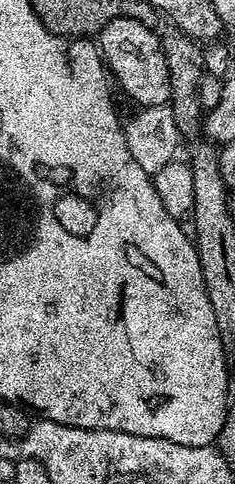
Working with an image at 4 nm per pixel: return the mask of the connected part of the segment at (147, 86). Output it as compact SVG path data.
M118 19L117 21L109 21L109 25L105 25L105 29L97 36L97 46L110 78L114 80L117 87L117 82L119 82L120 89L139 107L161 107L170 104L171 101L171 82L169 81L169 69L165 65L163 44L160 36L154 35L150 31L151 29L140 19Z

